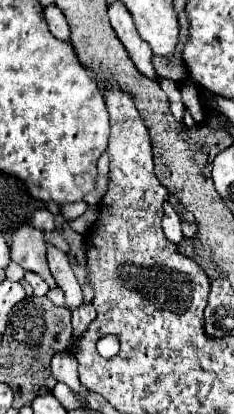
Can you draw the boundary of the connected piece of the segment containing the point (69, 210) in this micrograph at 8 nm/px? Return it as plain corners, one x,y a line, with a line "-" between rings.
75,202
75,204
61,204
59,208
61,208
61,214
65,216
65,220
73,220
87,210
87,204
85,202

